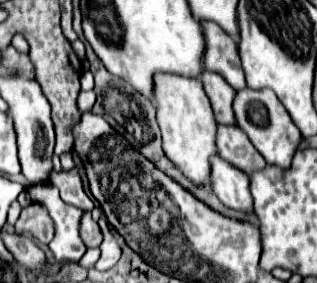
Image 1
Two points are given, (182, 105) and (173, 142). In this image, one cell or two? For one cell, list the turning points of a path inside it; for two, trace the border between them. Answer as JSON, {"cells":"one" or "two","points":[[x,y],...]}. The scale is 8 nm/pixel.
{"cells":"one","points":[[176,124]]}

